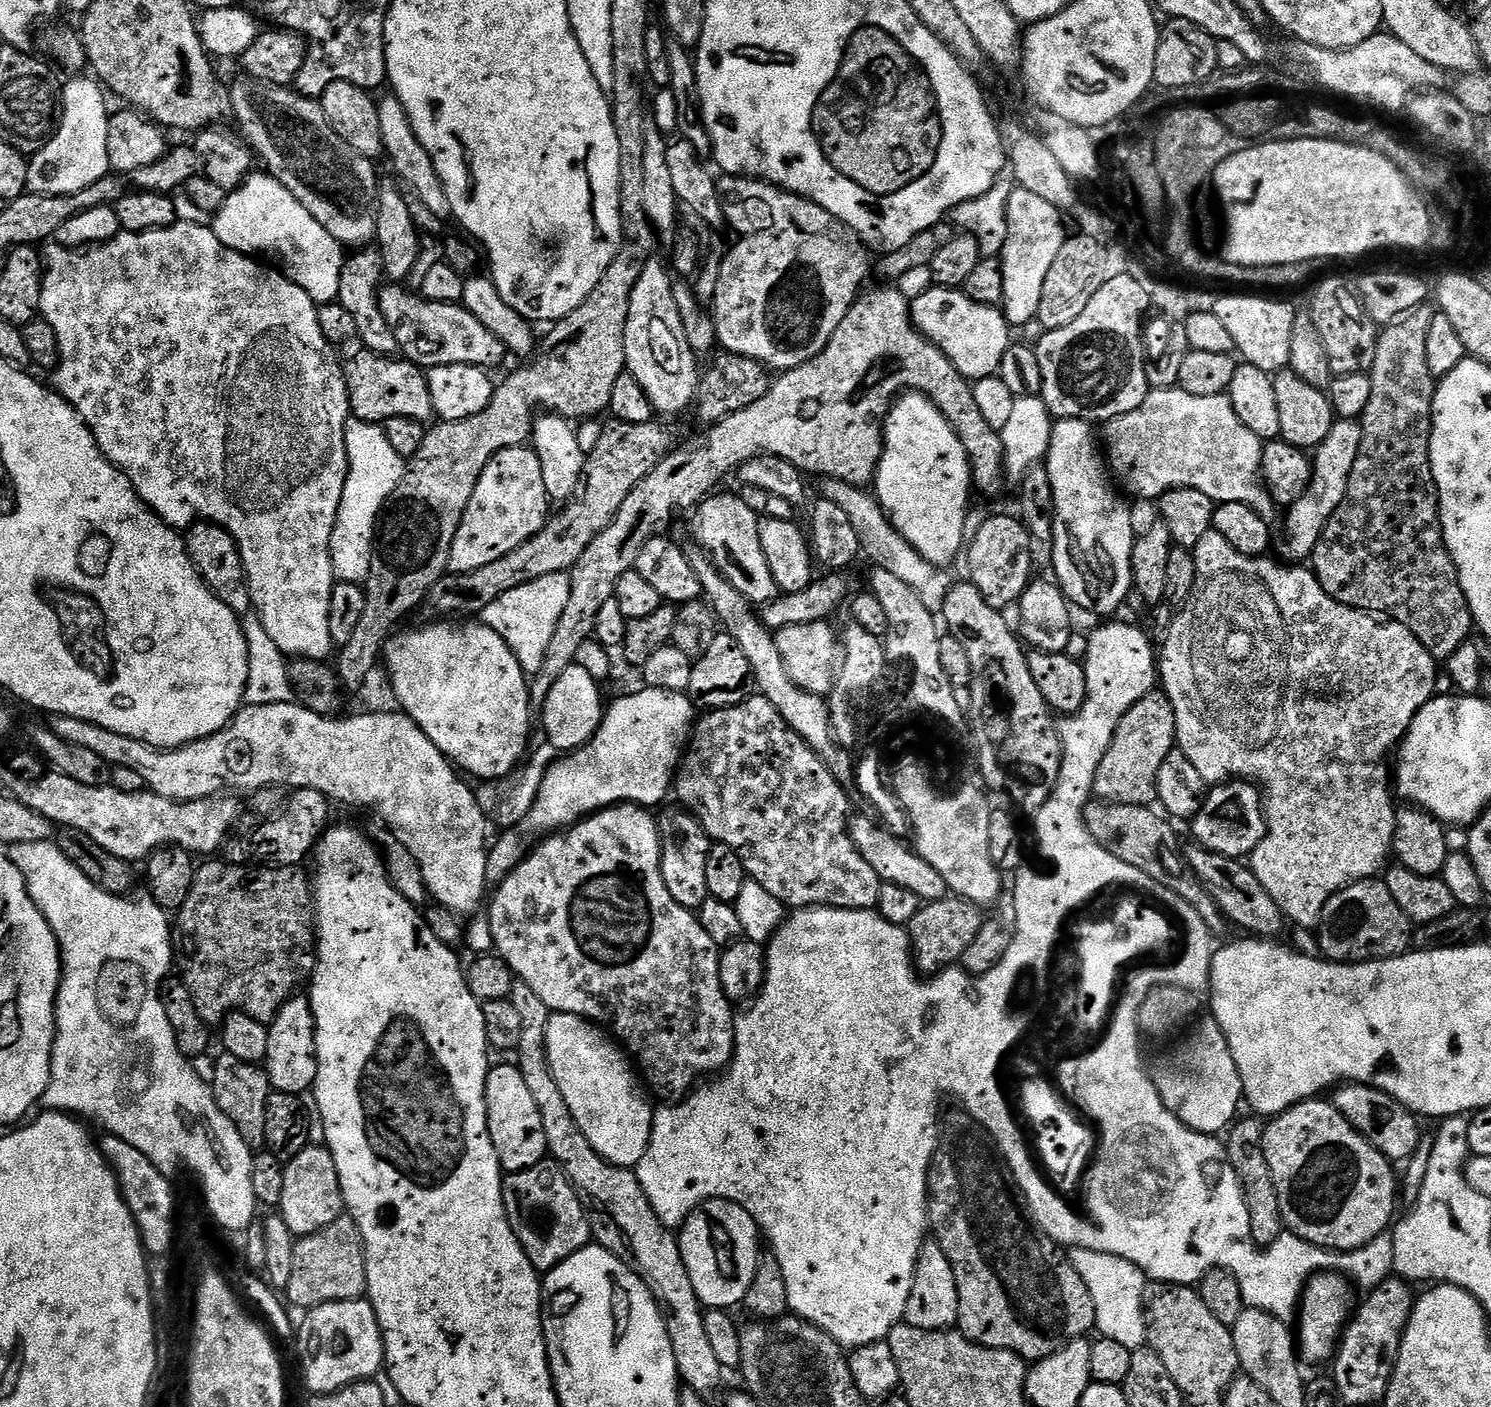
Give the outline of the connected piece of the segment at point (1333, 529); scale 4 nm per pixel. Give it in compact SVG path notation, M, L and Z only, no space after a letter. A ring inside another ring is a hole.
M1425 302L1418 305L1413 312L1407 312L1401 320L1387 325L1380 333L1378 350L1374 354L1374 366L1371 370L1373 393L1370 394L1370 403L1366 406L1362 417L1362 444L1358 449L1358 456L1354 459L1353 472L1349 476L1348 492L1345 500L1335 510L1325 527L1316 548L1310 557L1311 567L1316 573L1318 582L1338 602L1342 602L1351 608L1357 608L1363 612L1379 614L1384 618L1398 621L1402 626L1410 629L1417 638L1428 648L1429 654L1437 662L1447 662L1456 650L1463 644L1469 643L1471 632L1474 632L1472 611L1468 605L1466 594L1460 585L1460 572L1448 553L1448 547L1444 541L1444 531L1440 525L1440 493L1436 490L1432 463L1430 462L1430 438L1432 437L1432 407L1434 406L1434 394L1438 383L1437 377L1430 374L1430 361L1426 358L1426 338L1430 338L1430 322L1436 316L1437 309L1431 303Z

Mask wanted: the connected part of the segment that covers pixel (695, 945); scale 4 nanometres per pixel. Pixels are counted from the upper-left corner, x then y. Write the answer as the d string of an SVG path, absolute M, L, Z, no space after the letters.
M635 804L602 808L599 812L584 817L579 824L573 824L571 828L559 834L549 835L543 842L537 843L540 845L533 852L531 849L525 855L520 865L509 876L499 881L497 888L500 889L493 896L491 893L486 915L492 927L492 943L495 951L508 963L513 977L526 982L526 986L530 986L530 990L534 990L534 994L538 994L538 998L546 1002L549 1013L574 1014L610 1030L611 1035L627 1049L631 1059L638 1065L649 1089L669 1088L676 1095L673 1097L683 1098L693 1091L697 1083L696 1076L707 1077L709 1074L719 1074L732 1061L736 1049L736 1016L734 1011L732 1012L734 1004L723 992L720 981L721 949L700 925L697 913L674 902L670 890L666 890L666 882L662 878L662 854L660 831L656 825L657 817L651 816L648 812L651 811L647 807Z

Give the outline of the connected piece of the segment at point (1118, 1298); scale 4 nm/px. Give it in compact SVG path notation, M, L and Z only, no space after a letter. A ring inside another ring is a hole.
M1087 1248L1071 1249L1070 1259L1074 1270L1078 1270L1079 1276L1082 1277L1082 1282L1086 1282L1090 1298L1094 1298L1095 1331L1100 1336L1114 1338L1114 1342L1122 1342L1122 1346L1133 1350L1145 1347L1148 1331L1144 1325L1146 1277L1143 1270L1126 1258L1118 1258L1114 1254Z

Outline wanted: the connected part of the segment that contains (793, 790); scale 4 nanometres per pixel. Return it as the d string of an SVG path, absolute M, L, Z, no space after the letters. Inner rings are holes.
M753 694L741 704L735 704L729 708L713 708L705 711L697 719L676 774L674 796L677 796L680 799L677 801L700 821L709 840L733 848L742 858L749 877L757 880L774 898L780 900L789 909L845 908L846 910L862 910L867 908L872 910L877 907L882 881L878 874L874 874L874 866L870 866L870 862L866 862L866 858L862 858L862 854L852 841L850 815L848 816L848 811L852 808L851 802L848 801L849 793L836 780L834 774L830 772L815 750L783 720L782 714L764 696Z

